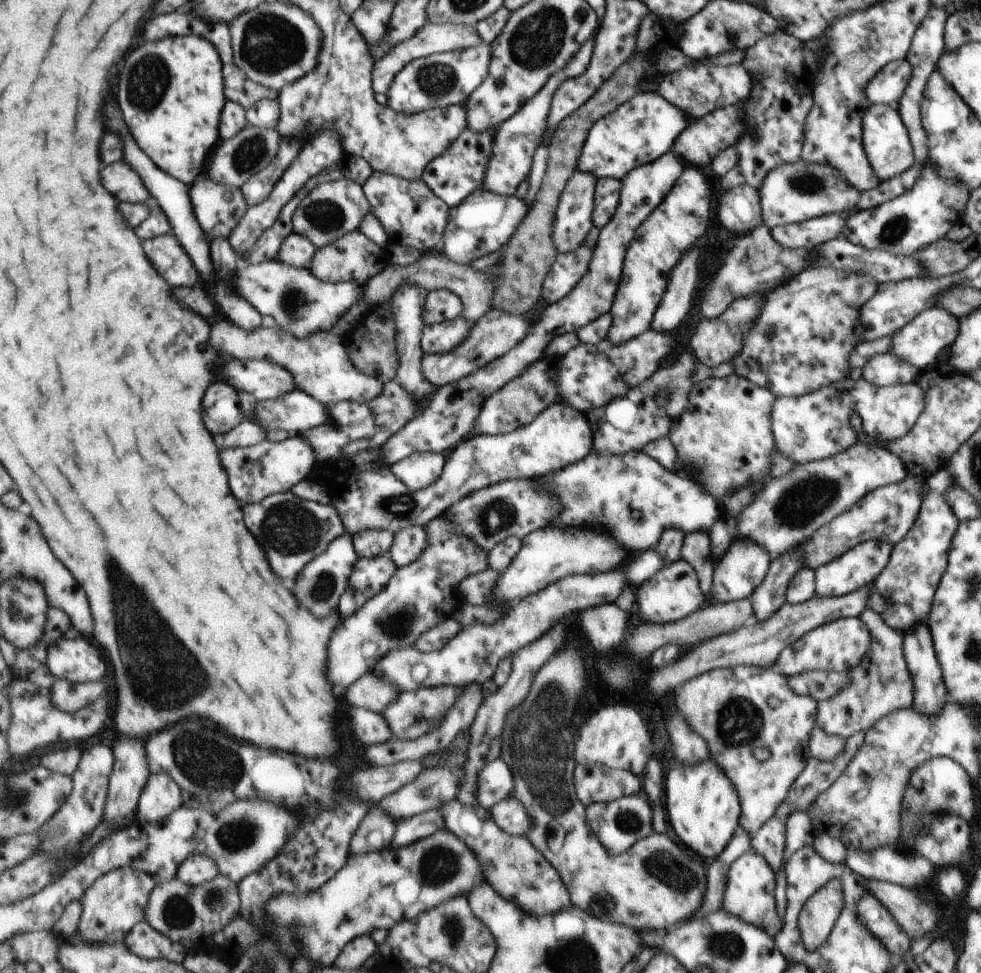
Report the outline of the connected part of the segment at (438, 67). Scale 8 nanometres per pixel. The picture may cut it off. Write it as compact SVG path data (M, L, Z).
M487 43L446 53L435 53L410 62L397 74L387 92L387 105L397 112L413 115L436 108L448 109L465 104L472 92L484 83L490 73L492 47Z

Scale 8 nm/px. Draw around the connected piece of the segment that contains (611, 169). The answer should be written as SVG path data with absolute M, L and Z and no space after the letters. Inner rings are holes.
M639 91L617 111L595 123L582 150L581 169L593 173L599 180L609 177L621 180L629 171L652 163L669 151L688 124L686 114L657 91Z

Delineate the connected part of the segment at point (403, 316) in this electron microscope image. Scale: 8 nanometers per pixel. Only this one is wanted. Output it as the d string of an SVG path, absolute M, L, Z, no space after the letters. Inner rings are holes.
M406 285L400 289L389 301L394 308L394 322L398 335L396 341L398 352L400 353L400 367L398 368L397 381L400 385L417 401L429 402L432 396L437 392L437 387L427 378L422 367L425 352L422 348L422 335L426 322L424 321L425 303L428 299L428 292L421 286Z

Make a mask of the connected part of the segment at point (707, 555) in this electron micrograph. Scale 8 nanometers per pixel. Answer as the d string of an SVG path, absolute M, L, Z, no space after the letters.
M699 531L682 538L680 559L694 568L696 576L700 580L701 592L705 592L706 596L710 592L712 570L714 569L711 556L707 532Z

